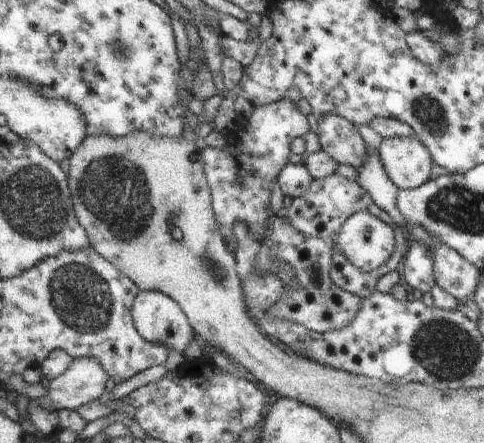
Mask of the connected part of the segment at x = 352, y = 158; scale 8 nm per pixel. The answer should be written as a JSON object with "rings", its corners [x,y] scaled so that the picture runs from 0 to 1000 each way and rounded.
{"rings":[[[678,255],[649,273],[649,296],[663,336],[700,368],[725,372],[736,384],[758,354],[758,325],[736,282],[713,262]]]}

